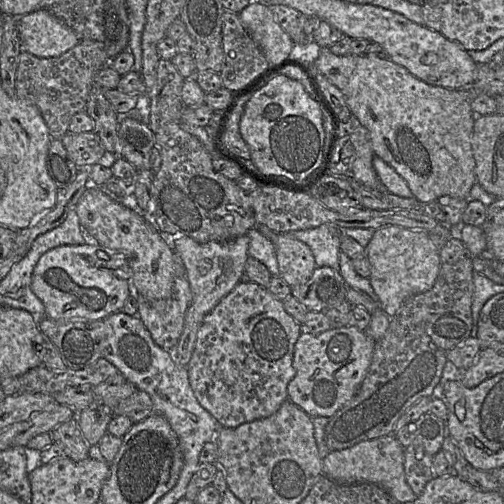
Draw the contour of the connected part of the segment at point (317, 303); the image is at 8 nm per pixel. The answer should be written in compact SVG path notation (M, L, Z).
M327 266L316 267L306 283L290 287L308 311L325 311L347 301L349 288L339 271Z

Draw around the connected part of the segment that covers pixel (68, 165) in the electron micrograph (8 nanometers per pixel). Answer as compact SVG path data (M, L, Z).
M51 139L47 155L47 170L58 190L71 185L79 172L62 140Z

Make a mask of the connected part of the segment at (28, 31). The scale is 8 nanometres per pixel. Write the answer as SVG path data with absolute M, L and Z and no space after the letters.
M45 9L20 17L18 30L23 51L38 58L58 57L81 41L70 27Z

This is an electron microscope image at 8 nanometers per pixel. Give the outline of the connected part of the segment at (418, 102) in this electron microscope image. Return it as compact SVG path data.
M322 47L318 56L315 52L305 56L308 64L313 65L344 94L351 113L367 129L375 155L395 169L419 202L428 204L445 196L470 199L471 188L476 183L472 151L476 115L471 109L471 102L483 93L475 87L448 89L427 84L403 66L374 55L338 56L328 47Z

